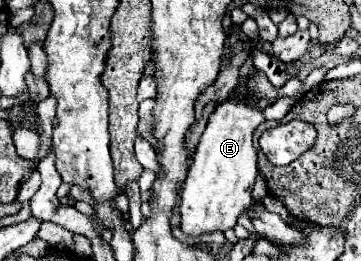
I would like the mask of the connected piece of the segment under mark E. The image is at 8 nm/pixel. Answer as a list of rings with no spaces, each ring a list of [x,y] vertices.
[[[256,70],[250,78],[242,80],[234,88],[234,98],[228,98],[216,106],[210,114],[204,134],[196,146],[196,154],[192,158],[188,178],[180,192],[180,216],[182,216],[182,232],[190,236],[200,236],[204,232],[224,232],[236,226],[236,220],[244,212],[248,204],[252,204],[250,190],[254,186],[254,178],[258,172],[258,154],[252,144],[254,130],[264,122],[264,114],[260,108],[254,108],[250,100],[270,100],[282,96],[298,97],[302,94],[302,82],[291,78],[282,88],[270,84],[264,72]]]

